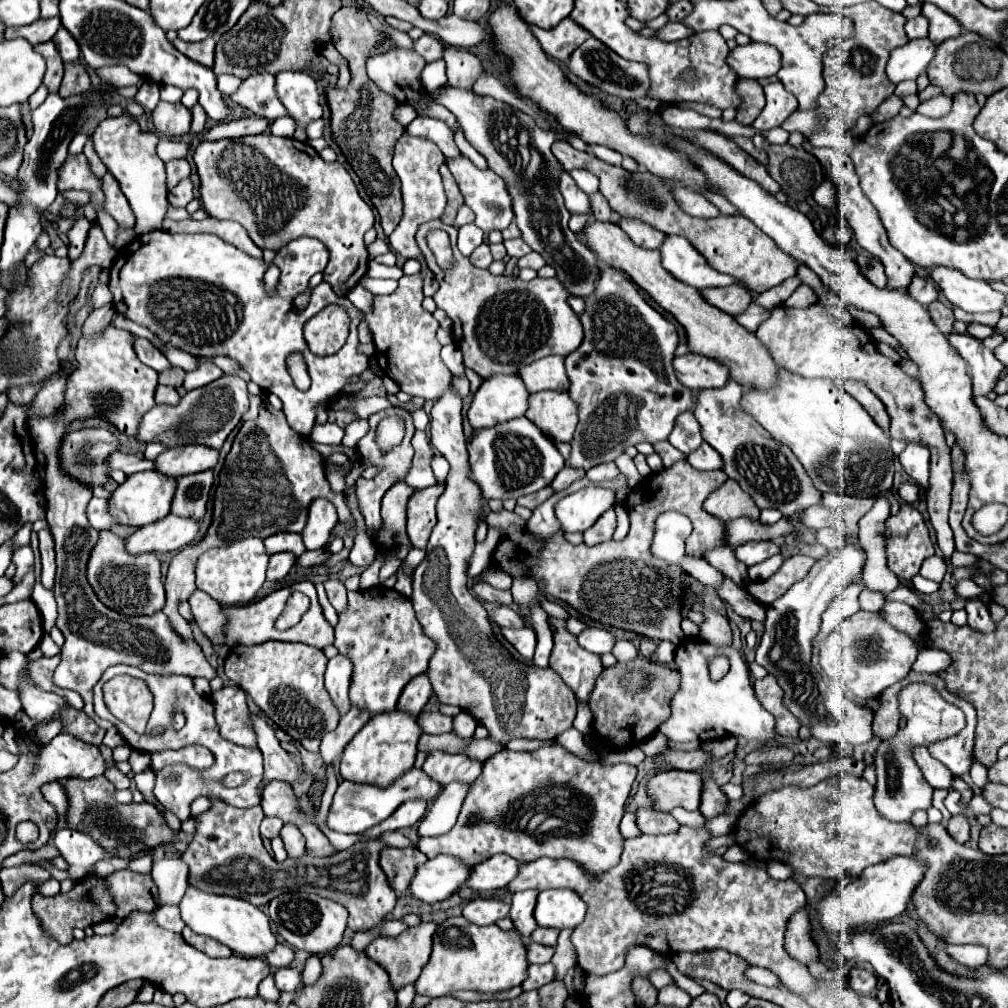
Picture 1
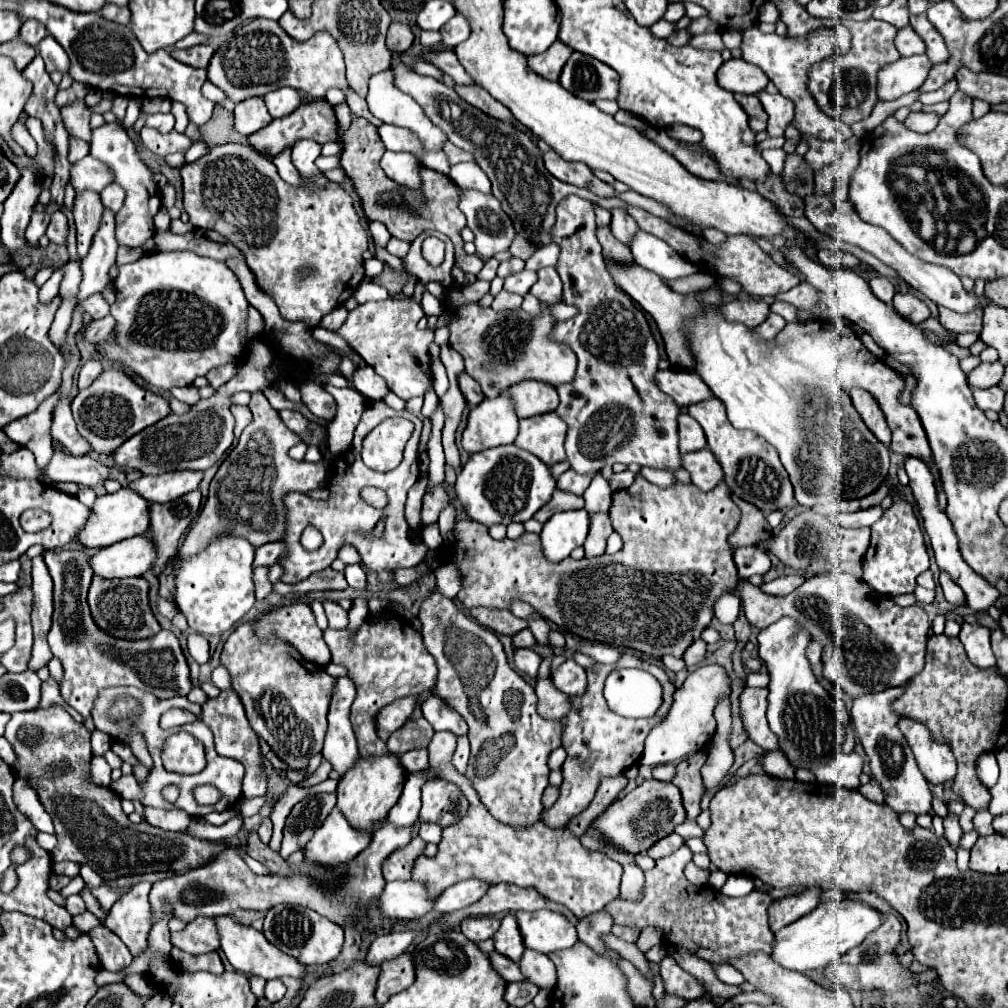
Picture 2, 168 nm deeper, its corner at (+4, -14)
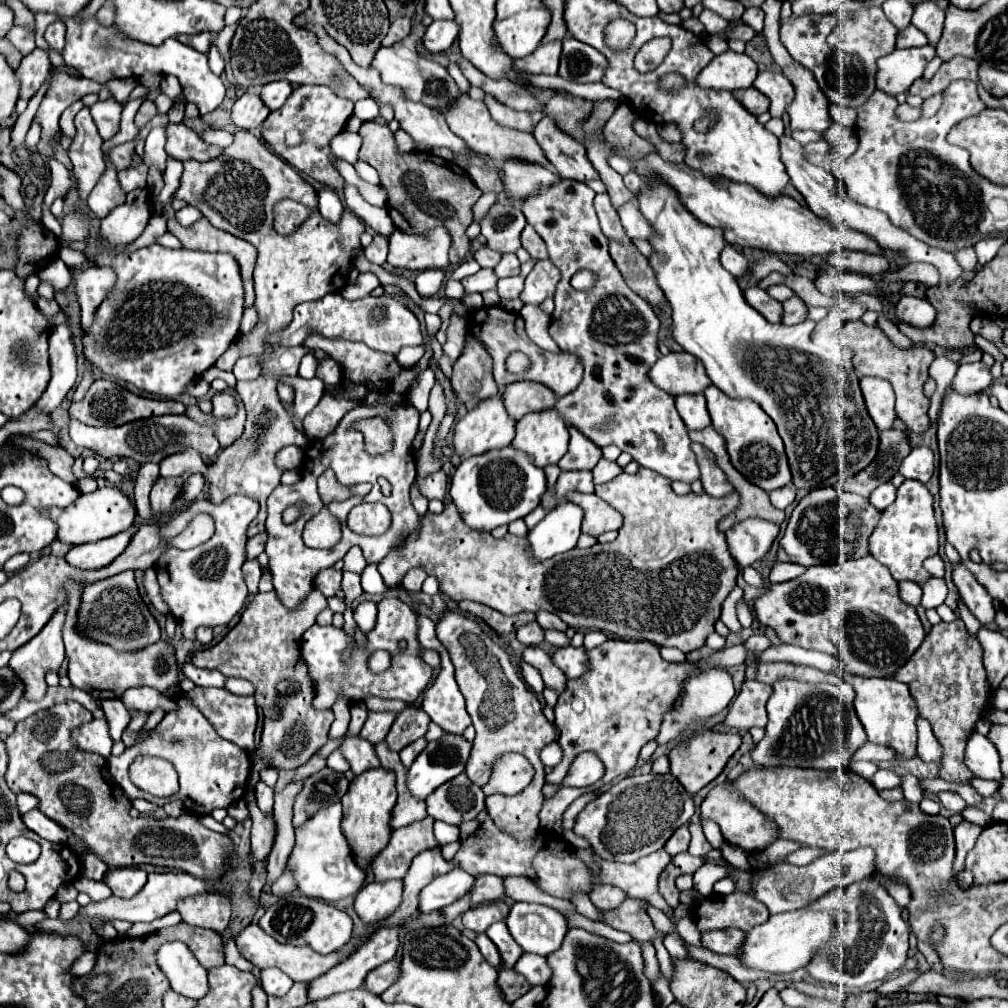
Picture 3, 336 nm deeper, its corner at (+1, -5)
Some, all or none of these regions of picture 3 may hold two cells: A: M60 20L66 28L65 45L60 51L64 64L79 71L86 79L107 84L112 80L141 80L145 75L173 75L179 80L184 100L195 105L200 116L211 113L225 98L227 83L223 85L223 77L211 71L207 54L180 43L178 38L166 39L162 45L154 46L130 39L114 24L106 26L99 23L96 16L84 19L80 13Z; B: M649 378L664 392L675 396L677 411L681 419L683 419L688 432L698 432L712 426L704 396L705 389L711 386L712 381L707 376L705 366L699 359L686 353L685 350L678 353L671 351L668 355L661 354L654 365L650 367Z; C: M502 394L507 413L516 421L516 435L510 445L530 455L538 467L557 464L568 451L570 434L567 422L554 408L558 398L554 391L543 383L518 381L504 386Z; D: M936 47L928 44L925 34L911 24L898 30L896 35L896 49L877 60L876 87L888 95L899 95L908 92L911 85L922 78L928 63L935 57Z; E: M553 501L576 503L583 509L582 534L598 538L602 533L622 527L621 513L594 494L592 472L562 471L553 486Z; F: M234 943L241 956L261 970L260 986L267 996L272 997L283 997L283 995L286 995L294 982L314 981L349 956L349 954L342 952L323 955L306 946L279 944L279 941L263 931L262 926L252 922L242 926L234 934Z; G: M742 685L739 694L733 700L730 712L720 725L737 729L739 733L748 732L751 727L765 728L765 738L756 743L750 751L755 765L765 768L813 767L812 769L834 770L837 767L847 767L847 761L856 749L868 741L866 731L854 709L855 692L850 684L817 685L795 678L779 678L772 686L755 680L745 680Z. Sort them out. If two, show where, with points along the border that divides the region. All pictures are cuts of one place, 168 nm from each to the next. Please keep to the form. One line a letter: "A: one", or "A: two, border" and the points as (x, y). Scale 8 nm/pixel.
A: one
B: two, border (703, 394), (690, 393), (675, 397)
C: two, border (553, 408), (527, 412), (516, 422)
D: two, border (927, 44), (911, 47), (896, 48)
E: two, border (593, 494), (573, 491), (567, 497), (567, 501)
F: two, border (261, 970), (268, 967), (278, 968), (293, 982)
G: two, border (772, 686), (765, 703), (767, 713), (765, 727)

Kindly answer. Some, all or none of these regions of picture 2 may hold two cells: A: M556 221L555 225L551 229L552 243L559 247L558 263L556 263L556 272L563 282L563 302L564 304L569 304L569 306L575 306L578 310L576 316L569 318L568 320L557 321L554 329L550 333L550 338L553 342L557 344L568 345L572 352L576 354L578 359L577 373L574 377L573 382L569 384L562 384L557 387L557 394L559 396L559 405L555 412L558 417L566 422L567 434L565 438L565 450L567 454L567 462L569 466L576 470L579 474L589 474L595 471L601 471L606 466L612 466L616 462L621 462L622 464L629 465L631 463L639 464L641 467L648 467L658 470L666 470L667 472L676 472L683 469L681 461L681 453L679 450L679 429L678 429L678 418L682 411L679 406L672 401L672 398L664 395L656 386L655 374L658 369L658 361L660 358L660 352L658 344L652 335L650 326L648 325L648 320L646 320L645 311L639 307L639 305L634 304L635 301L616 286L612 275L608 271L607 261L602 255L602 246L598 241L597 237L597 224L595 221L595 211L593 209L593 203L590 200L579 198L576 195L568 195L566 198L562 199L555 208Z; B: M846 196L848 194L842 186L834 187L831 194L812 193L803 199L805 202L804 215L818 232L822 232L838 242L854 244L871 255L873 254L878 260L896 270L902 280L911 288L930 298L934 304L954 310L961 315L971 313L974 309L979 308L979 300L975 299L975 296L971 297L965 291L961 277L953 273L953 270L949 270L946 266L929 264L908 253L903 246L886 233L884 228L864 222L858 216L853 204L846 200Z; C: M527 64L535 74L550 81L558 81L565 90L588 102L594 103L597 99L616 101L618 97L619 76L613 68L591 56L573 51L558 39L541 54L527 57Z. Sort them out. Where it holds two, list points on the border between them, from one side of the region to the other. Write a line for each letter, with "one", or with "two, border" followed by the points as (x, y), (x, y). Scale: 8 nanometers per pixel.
A: one
B: one
C: two, border (573, 51), (564, 62), (558, 80)

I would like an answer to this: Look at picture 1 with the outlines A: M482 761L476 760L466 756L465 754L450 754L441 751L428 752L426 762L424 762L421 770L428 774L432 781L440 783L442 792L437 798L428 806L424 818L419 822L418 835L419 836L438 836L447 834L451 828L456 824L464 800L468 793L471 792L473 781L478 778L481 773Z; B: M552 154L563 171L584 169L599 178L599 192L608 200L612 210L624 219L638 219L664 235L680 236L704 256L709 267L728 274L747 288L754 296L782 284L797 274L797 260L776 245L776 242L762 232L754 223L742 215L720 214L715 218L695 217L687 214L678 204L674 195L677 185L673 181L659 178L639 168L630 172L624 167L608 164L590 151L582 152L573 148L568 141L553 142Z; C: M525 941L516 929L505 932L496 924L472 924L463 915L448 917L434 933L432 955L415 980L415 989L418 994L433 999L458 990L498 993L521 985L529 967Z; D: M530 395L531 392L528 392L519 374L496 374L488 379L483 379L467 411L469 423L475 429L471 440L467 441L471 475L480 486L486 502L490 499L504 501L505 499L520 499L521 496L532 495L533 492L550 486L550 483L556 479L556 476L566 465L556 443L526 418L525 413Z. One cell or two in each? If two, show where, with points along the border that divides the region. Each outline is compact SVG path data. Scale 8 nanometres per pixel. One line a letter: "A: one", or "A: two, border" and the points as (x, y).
A: two, border (472, 783), (455, 780), (442, 787)
B: one
C: one
D: two, border (524, 415), (507, 419), (489, 427), (475, 429)

